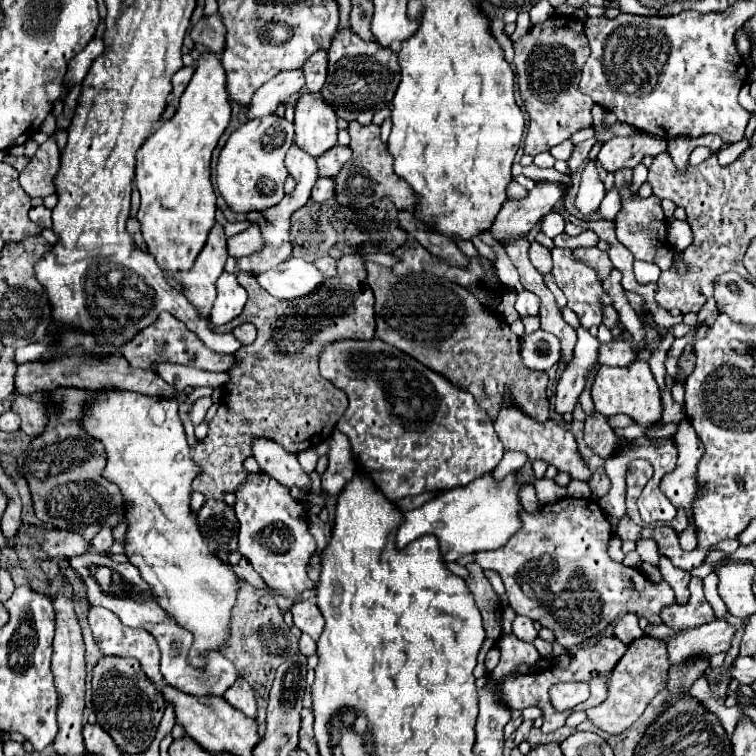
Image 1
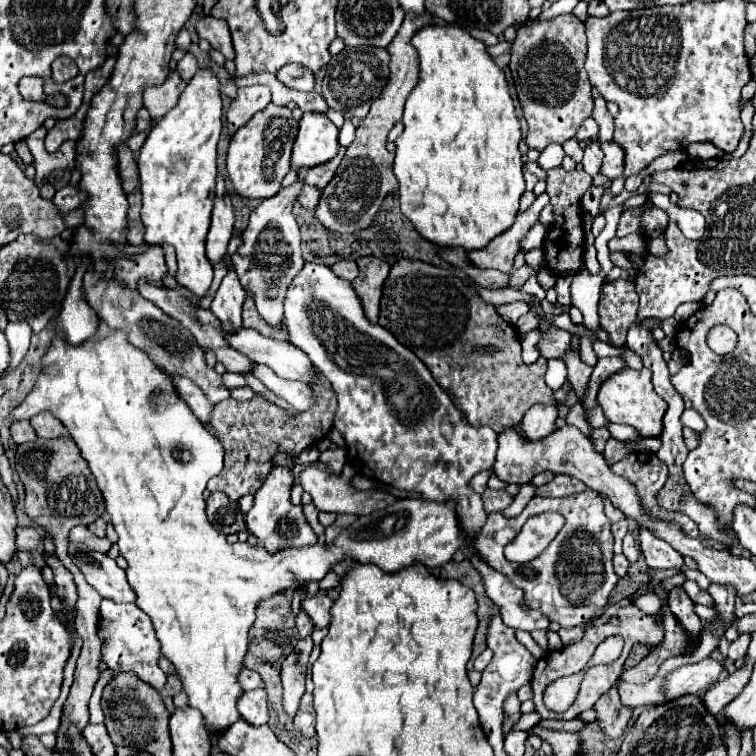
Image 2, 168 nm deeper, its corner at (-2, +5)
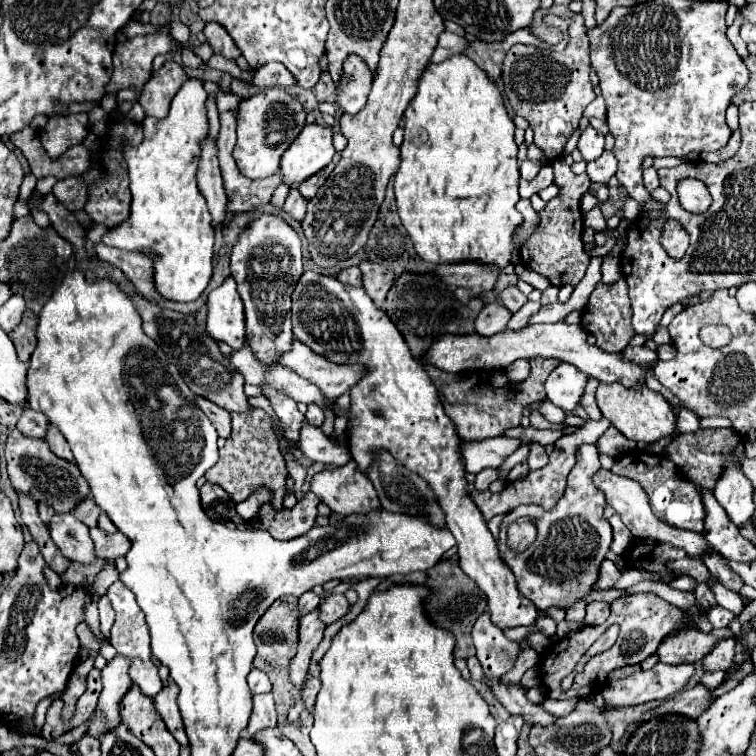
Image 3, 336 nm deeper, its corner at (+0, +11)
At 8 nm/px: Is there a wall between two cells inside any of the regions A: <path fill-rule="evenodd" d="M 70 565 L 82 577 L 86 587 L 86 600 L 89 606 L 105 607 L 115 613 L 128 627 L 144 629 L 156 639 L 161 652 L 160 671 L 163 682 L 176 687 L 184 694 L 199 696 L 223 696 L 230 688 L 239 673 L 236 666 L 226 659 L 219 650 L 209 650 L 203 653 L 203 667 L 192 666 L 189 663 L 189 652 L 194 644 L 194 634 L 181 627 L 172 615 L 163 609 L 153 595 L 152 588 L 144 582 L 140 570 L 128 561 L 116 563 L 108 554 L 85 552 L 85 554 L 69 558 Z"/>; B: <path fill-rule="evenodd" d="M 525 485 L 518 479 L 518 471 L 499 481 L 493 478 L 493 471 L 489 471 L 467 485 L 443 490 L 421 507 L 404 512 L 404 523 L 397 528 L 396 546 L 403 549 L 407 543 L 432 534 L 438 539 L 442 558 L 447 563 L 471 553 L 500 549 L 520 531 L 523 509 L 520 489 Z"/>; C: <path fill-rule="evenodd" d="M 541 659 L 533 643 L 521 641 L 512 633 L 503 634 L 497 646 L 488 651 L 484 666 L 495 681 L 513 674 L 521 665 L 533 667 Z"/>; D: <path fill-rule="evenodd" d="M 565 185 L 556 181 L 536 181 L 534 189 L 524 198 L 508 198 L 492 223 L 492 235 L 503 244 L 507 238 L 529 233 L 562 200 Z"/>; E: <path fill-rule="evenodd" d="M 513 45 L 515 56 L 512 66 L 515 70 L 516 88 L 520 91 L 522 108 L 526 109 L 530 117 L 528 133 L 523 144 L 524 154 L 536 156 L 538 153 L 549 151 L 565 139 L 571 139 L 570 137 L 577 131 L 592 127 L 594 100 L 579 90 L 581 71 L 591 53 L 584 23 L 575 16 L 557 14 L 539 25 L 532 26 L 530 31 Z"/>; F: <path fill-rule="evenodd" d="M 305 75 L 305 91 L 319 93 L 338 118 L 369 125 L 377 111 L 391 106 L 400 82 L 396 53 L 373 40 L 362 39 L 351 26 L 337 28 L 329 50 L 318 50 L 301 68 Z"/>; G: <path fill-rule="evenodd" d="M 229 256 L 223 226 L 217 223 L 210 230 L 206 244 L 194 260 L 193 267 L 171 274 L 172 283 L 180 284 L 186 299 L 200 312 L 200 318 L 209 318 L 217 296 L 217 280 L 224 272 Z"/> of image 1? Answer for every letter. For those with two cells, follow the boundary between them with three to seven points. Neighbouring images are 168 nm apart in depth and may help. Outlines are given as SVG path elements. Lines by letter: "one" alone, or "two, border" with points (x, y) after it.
A: one
B: one
C: two, border (497, 645), (500, 657), (489, 674)
D: one
E: one
F: two, border (329, 50), (325, 80), (319, 92)
G: one

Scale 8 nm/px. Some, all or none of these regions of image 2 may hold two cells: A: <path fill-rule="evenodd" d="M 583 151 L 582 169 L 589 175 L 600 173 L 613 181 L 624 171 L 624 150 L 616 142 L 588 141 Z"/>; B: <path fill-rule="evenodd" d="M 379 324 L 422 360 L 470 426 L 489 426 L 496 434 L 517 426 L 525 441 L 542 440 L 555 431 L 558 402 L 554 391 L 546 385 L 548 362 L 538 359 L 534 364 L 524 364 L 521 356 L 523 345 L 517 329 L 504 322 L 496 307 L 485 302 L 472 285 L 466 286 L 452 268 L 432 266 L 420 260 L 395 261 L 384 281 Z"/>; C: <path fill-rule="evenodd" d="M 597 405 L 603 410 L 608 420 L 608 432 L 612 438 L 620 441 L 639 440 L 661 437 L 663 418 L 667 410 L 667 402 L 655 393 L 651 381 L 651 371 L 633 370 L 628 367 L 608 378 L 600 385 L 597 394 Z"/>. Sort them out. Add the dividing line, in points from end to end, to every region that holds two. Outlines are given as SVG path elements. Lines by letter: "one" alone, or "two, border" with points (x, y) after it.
A: two, border (601, 143), (603, 158), (599, 172)
B: two, border (556, 407), (542, 404), (532, 405), (523, 414), (517, 427)
C: two, border (609, 423), (627, 424), (636, 432), (639, 438)

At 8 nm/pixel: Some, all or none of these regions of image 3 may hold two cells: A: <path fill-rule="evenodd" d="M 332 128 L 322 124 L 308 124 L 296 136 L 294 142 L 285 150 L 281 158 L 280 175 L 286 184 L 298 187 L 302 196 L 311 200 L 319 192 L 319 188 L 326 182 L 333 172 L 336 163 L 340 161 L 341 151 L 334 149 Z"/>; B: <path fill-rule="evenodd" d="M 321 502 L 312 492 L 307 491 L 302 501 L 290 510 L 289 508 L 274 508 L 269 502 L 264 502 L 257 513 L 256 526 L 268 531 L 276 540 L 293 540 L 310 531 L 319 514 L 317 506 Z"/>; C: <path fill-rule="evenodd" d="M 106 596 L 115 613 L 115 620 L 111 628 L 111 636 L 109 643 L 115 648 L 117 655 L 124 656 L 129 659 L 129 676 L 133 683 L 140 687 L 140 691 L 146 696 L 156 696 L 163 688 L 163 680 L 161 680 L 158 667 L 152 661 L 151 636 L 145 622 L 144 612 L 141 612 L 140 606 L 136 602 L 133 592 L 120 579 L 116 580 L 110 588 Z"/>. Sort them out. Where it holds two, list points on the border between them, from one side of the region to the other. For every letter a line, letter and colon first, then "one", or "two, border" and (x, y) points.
A: two, border (337, 151), (331, 161), (303, 179), (297, 186)
B: one
C: one

